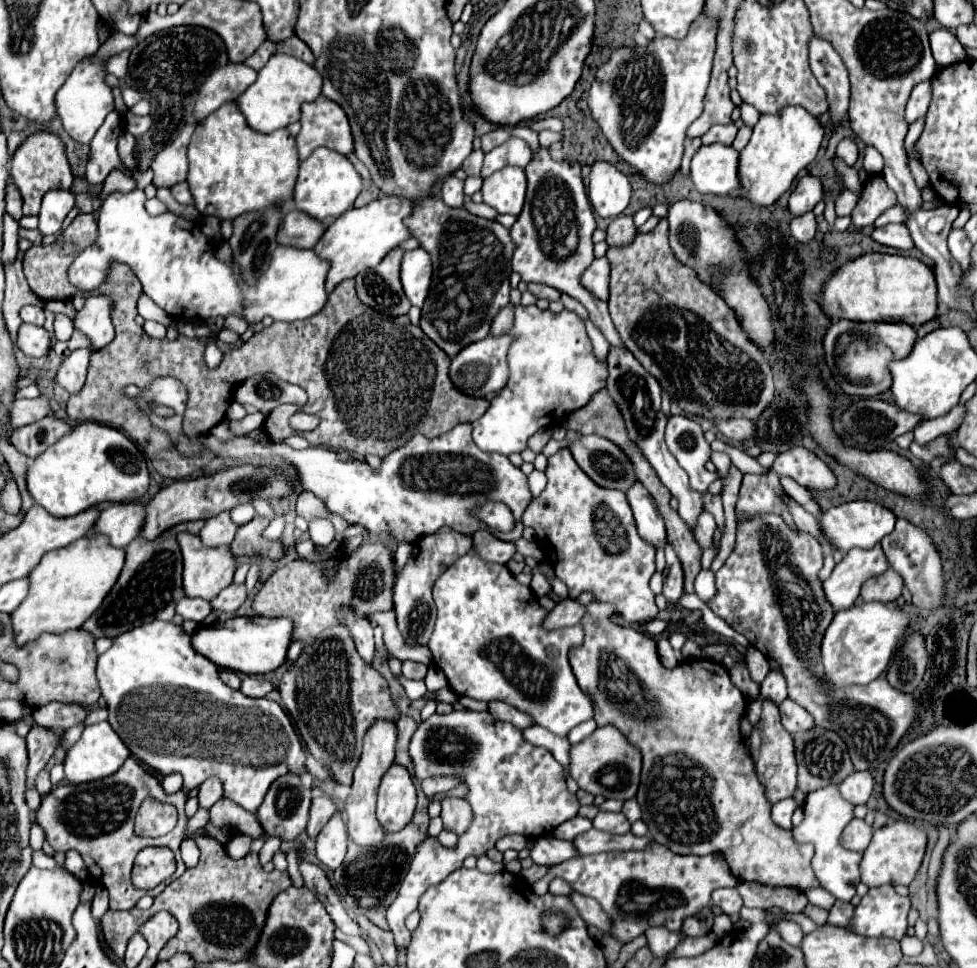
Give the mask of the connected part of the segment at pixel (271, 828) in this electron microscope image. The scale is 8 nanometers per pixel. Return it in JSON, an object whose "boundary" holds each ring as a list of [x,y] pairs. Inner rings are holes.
{"boundary":[[[283,774],[267,790],[257,820],[269,836],[295,840],[305,830],[309,806],[311,788],[303,786],[297,774]]]}

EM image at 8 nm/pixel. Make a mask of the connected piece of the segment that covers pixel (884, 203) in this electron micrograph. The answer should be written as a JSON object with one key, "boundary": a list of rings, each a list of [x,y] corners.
{"boundary":[[[871,176],[863,188],[863,194],[851,212],[851,220],[857,228],[865,228],[875,222],[875,218],[895,204],[895,192],[891,192],[883,176]]]}

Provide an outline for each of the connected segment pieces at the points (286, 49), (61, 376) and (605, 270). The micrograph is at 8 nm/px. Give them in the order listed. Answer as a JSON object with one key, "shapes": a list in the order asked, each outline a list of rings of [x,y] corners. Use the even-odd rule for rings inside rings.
{"shapes":[[[[297,36],[279,42],[279,52],[289,54],[289,56],[295,56],[295,58],[307,62],[307,64],[313,64],[313,52],[311,52],[309,46],[307,46],[303,40],[299,40]]],[[[75,350],[71,352],[59,366],[55,380],[59,382],[59,386],[63,386],[67,392],[79,392],[79,388],[83,388],[85,378],[87,378],[87,368],[89,368],[89,350]]],[[[595,258],[581,276],[581,286],[587,288],[595,298],[607,302],[609,294],[609,262],[607,258]]]]}

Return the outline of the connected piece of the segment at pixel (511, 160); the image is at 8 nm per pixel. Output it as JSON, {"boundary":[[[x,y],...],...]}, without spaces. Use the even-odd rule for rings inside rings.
{"boundary":[[[509,138],[505,144],[493,148],[485,154],[485,162],[481,168],[481,178],[493,174],[495,170],[501,170],[505,166],[527,166],[532,158],[532,150],[525,140],[521,138]]]}

